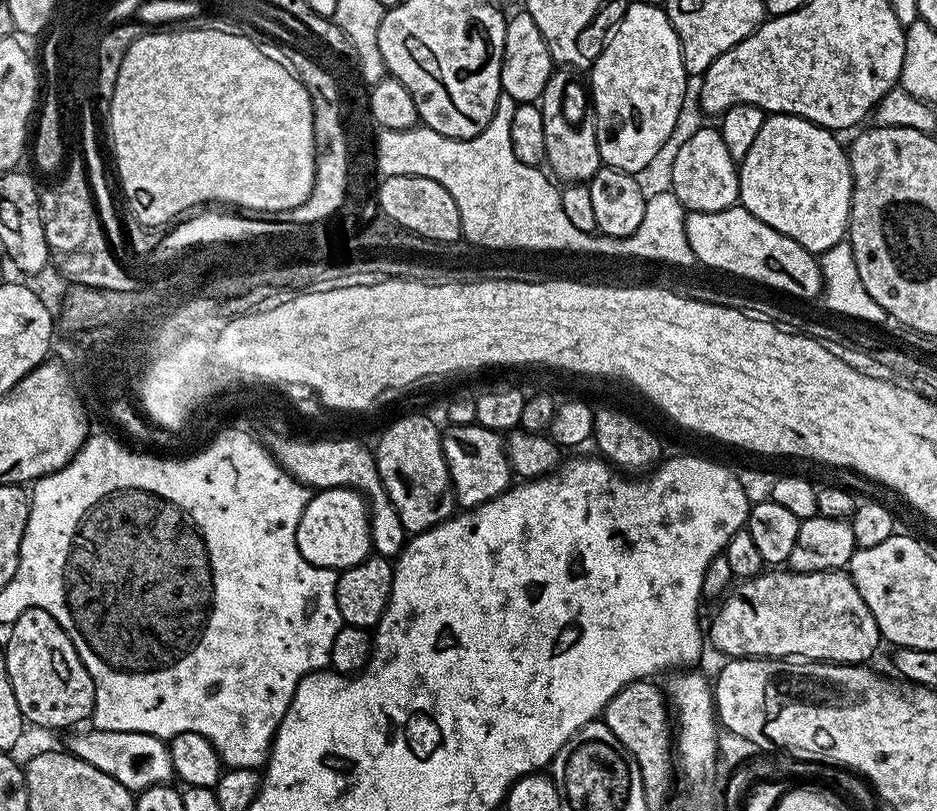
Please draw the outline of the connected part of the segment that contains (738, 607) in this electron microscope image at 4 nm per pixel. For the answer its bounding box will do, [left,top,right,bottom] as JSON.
[706,570,882,664]

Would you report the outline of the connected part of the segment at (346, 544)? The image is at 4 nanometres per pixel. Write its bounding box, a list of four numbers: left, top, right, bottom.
[296,488,372,570]

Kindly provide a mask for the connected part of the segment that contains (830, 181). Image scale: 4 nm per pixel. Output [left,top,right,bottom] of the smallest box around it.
[739,114,852,254]

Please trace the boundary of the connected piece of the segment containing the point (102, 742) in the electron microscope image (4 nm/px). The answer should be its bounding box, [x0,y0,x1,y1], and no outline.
[66,728,173,794]

